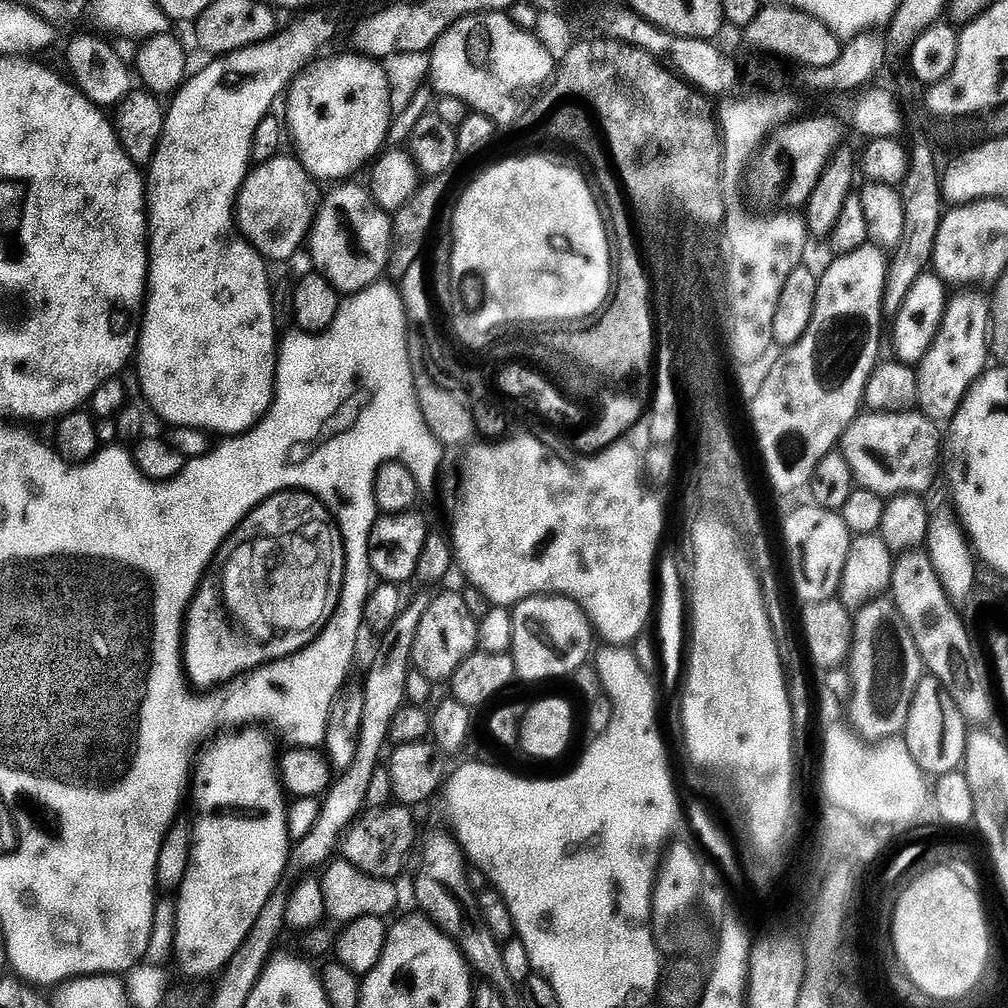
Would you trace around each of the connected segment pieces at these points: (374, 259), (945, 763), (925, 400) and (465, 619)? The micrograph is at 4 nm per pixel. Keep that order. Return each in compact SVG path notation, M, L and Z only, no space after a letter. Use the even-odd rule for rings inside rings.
M344 182L333 187L336 189L329 196L327 193L321 199L316 221L312 224L310 233L310 253L315 271L327 278L341 294L361 292L363 288L377 283L387 273L388 259L392 249L392 216L376 203L371 191L365 185L363 188L360 184L352 183L356 182Z
M931 675L920 680L912 695L902 737L921 772L935 778L955 772L965 763L970 728L948 689L935 675Z
M964 290L961 296L956 296L947 301L944 310L944 321L940 323L940 332L928 348L926 355L920 359L916 373L916 399L918 408L923 415L937 422L951 421L956 415L960 404L967 396L973 384L984 375L990 364L990 304L978 296L977 291Z
M444 592L427 601L412 645L412 664L433 682L447 681L456 667L478 648L478 622L470 616L461 593Z

